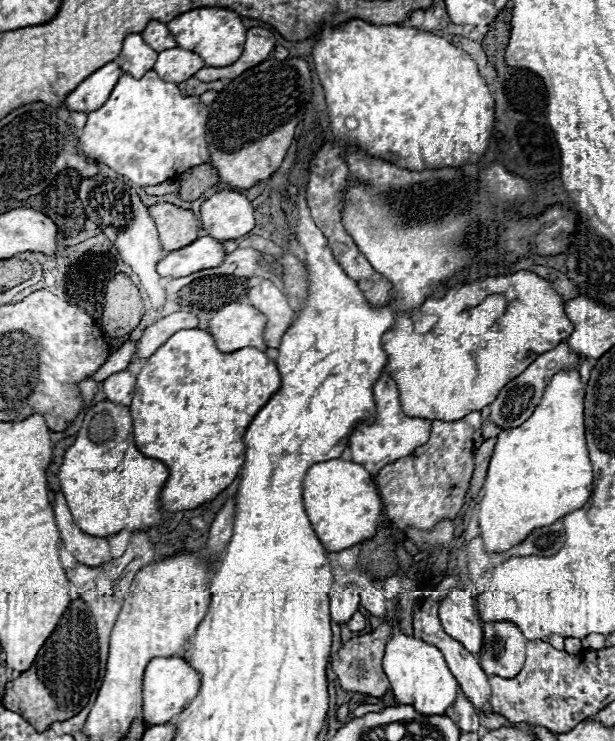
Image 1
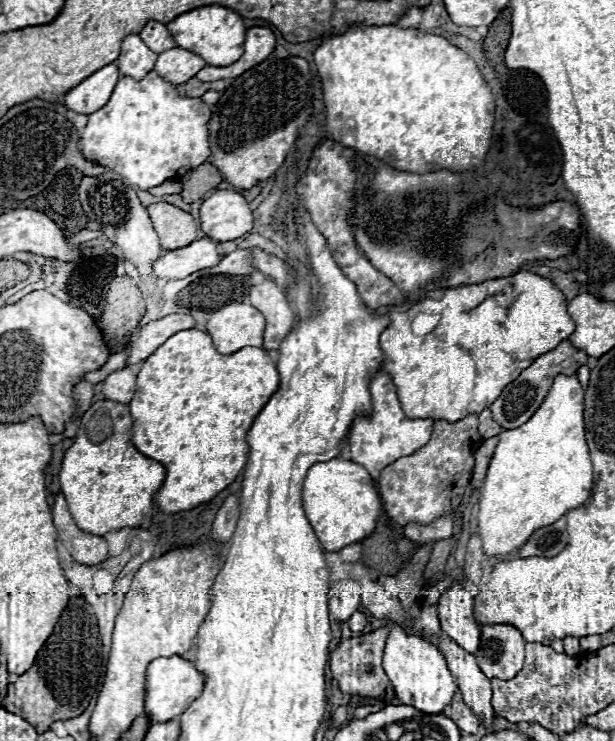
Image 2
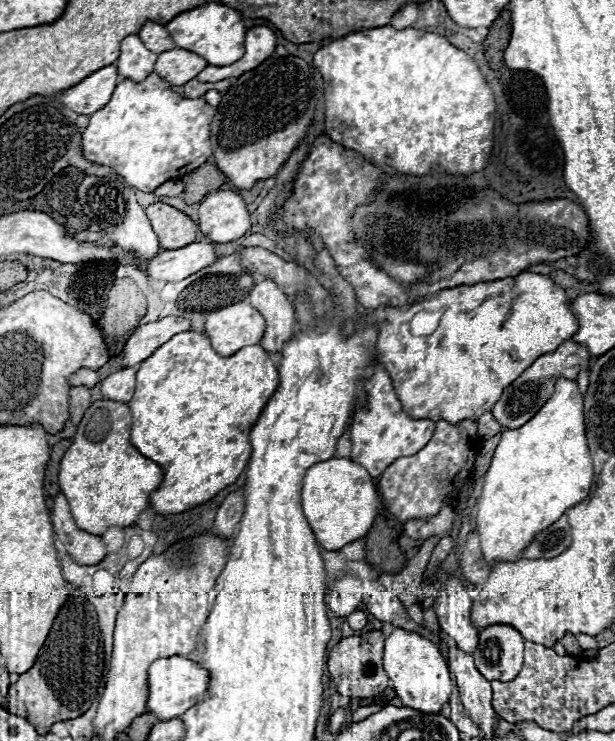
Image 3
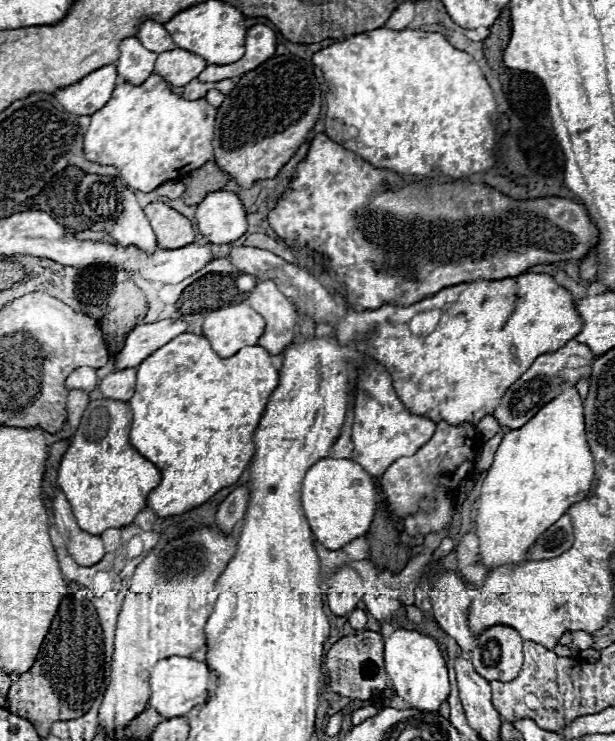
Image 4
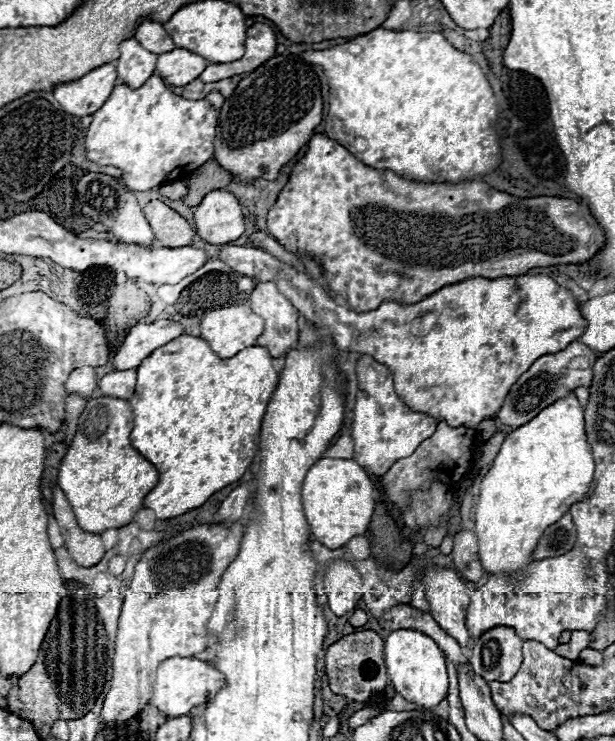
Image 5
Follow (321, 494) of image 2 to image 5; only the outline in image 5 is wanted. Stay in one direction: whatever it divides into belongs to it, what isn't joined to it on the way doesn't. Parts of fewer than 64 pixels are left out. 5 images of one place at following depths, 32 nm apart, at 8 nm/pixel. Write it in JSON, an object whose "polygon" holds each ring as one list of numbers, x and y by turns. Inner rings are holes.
{"polygon":[[320,458,306,474,302,504,312,536,326,548,342,548,354,536,364,534,374,512,374,484,360,464,344,458]]}

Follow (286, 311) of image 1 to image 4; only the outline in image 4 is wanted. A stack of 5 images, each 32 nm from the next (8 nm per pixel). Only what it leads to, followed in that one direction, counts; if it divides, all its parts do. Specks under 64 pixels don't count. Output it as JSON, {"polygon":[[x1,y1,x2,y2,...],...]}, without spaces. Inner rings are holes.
{"polygon":[[272,280,258,282,250,292,248,304,266,320,266,330,258,340,270,354,282,354,296,340,298,312,296,306,276,288]]}

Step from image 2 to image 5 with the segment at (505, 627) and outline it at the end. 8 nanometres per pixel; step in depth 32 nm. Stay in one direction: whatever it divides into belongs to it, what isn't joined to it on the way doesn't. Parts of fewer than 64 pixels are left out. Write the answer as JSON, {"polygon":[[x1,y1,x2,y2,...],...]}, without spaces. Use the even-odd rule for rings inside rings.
{"polygon":[[492,628,484,632,472,648,470,666,486,682,508,682,522,664,522,640,512,628]]}

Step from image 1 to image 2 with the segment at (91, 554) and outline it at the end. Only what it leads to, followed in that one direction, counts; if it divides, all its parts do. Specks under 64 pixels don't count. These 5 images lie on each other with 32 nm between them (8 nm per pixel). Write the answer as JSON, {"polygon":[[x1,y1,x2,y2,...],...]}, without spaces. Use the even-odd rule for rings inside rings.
{"polygon":[[62,494,56,496,52,514,54,514,54,526,58,530,60,542,66,546,66,550,72,554,72,558,78,564,96,566,96,564,100,564,100,562,104,562,108,558,108,546,106,546,104,538,82,532,74,524,74,520,72,520,72,516,68,512,68,504,66,504]]}

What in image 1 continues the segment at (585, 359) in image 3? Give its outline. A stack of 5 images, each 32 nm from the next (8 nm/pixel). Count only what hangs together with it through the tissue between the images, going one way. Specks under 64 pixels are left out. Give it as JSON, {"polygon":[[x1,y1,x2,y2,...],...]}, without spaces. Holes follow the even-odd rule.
{"polygon":[[566,342,558,344,554,350,550,350,550,352,542,354,542,356,538,356,518,378,514,378,510,384,506,384,506,386,500,390,500,394,498,394,498,398,494,400,494,404,490,404,490,420,492,420,494,424,502,426,504,430,506,430,506,428,516,428,516,426,524,424,524,422,532,416,532,412,536,410,536,406,540,404,540,400,542,400,542,396,544,396,544,390,548,388,552,376,558,374,558,372,562,372,562,370,574,370,574,368,578,368,582,362,584,362,584,356,572,352]]}

